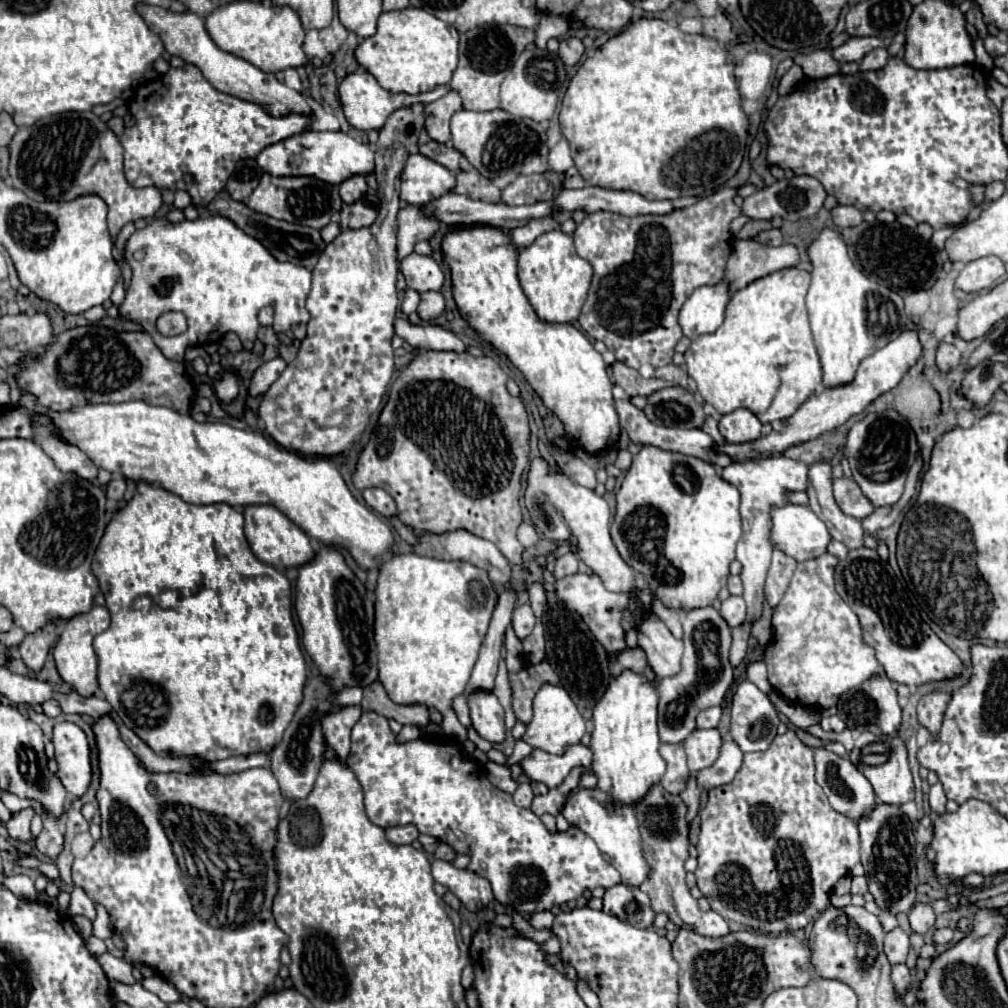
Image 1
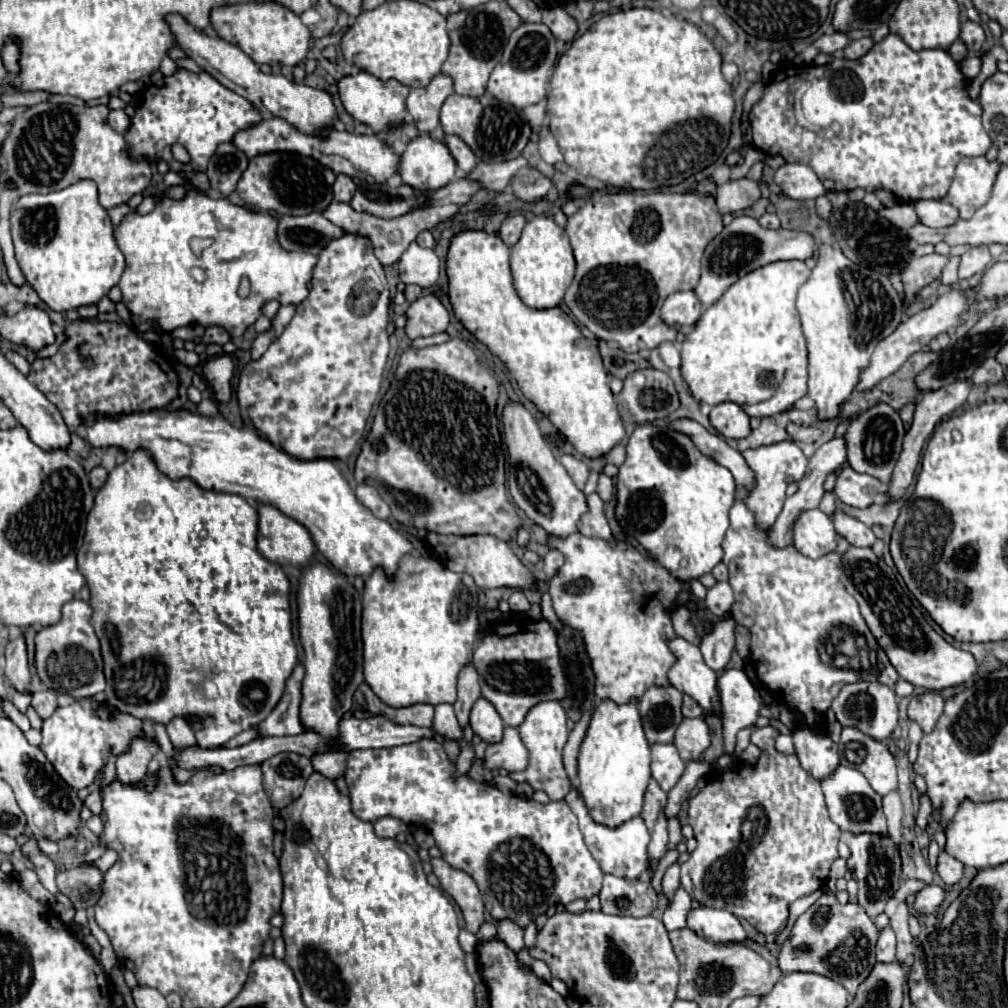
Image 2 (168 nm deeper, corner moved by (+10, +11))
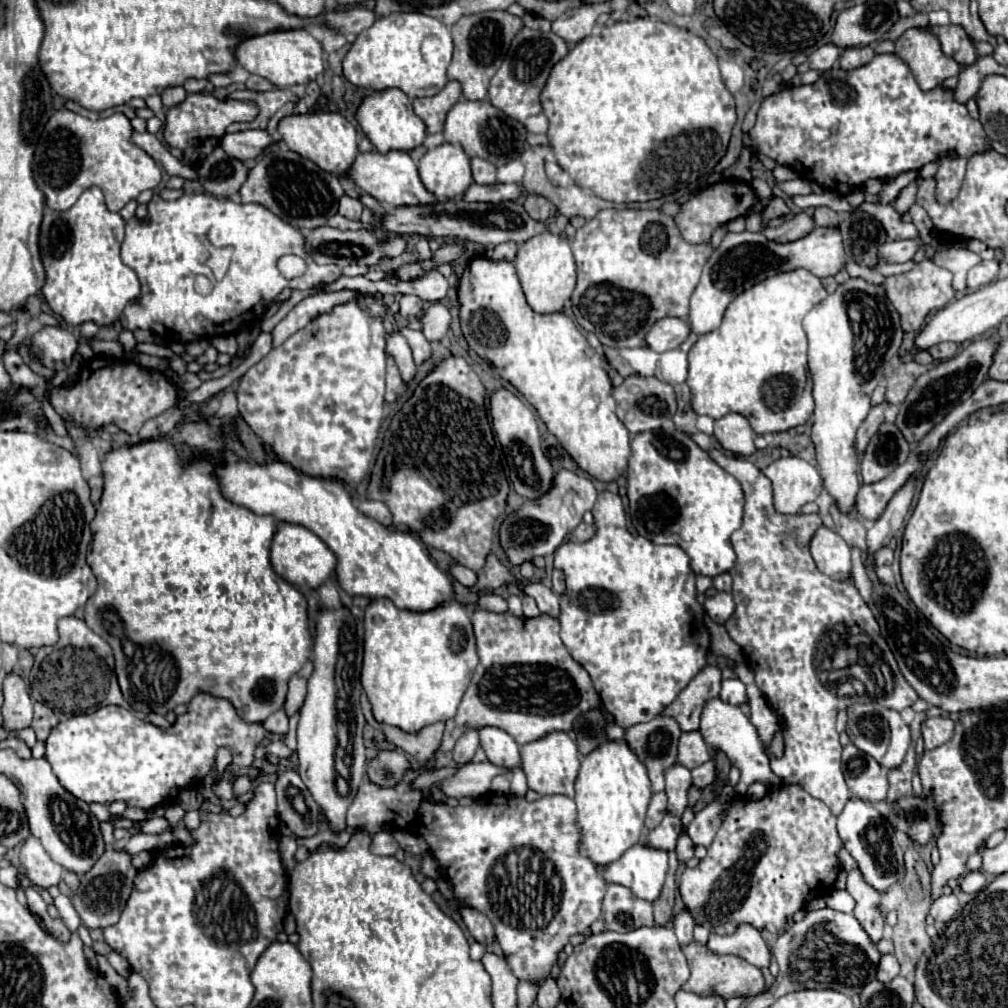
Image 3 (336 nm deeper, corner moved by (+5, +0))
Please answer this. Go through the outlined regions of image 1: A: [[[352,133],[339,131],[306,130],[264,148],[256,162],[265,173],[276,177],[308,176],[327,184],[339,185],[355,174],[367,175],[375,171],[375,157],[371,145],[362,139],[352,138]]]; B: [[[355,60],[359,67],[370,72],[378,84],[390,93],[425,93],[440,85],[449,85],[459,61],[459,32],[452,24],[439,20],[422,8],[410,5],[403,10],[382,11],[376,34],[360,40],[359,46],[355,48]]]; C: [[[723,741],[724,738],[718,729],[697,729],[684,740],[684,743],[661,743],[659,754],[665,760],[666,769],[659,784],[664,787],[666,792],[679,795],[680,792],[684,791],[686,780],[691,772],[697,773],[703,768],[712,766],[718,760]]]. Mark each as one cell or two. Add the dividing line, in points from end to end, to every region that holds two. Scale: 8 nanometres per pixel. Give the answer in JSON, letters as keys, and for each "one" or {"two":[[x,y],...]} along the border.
{"A":"one","B":"one","C":{"two":[[683,743],[686,765],[691,771]]}}

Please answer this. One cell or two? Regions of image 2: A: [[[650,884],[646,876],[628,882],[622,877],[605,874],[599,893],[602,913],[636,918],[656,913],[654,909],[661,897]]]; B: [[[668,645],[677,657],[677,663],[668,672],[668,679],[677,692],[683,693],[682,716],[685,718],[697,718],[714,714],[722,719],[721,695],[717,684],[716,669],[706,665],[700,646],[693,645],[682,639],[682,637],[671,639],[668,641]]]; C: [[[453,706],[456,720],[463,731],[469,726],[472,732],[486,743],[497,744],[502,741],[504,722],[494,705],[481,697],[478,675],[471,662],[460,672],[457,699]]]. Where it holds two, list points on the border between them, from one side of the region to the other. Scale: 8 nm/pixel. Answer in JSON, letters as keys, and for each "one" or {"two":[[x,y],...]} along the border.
{"A":"one","B":{"two":[[683,694],[687,694],[701,708],[704,716]]},"C":{"two":[[480,696],[473,703],[469,713],[469,725]]}}

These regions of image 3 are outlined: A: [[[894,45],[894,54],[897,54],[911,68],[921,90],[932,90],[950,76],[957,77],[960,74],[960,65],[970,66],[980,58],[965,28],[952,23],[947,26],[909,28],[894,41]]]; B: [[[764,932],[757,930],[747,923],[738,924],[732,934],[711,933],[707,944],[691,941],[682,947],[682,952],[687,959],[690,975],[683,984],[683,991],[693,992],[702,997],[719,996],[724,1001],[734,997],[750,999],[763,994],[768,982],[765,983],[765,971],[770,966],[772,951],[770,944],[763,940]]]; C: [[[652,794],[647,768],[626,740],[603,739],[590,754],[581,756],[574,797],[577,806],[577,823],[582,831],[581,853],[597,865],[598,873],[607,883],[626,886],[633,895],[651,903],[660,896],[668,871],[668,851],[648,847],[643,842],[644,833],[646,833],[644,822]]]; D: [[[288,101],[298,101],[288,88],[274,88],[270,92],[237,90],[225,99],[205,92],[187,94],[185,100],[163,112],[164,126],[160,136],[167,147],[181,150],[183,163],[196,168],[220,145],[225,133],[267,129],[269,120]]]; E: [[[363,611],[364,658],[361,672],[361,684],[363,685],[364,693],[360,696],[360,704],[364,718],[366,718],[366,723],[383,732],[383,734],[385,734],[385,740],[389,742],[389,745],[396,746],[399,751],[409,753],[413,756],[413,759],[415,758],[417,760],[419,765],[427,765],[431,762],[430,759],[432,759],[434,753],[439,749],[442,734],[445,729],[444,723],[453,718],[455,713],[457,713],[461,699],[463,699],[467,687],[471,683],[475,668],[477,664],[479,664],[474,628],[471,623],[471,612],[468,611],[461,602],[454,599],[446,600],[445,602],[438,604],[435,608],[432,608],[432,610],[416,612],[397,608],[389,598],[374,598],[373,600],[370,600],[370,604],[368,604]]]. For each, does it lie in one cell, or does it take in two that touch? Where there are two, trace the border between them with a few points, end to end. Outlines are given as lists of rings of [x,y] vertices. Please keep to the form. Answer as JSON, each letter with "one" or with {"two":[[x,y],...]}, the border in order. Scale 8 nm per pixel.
{"A":{"two":[[930,26],[929,28],[938,37],[940,47],[960,64]]},"B":{"two":[[706,944],[709,949],[717,954],[738,955],[765,970]]},"C":{"two":[[642,842],[631,845],[616,859],[598,867]]},"D":{"two":[[229,96],[252,101],[257,106],[257,113],[245,122],[233,122],[226,132]]},"E":{"two":[[365,692],[372,715],[378,721],[404,731],[418,730],[428,723],[444,722]]}}

